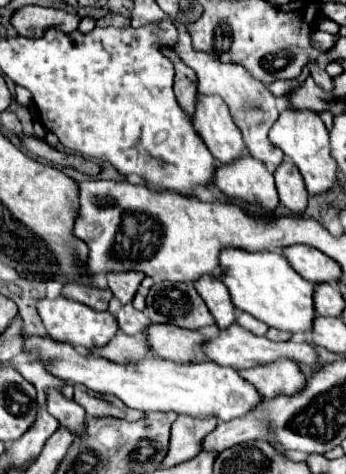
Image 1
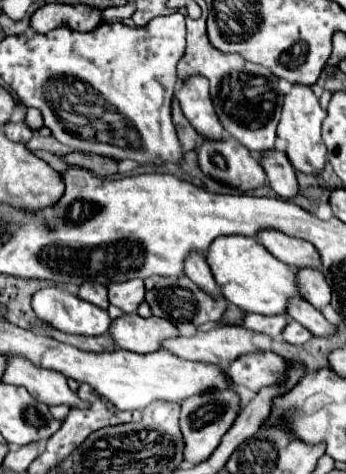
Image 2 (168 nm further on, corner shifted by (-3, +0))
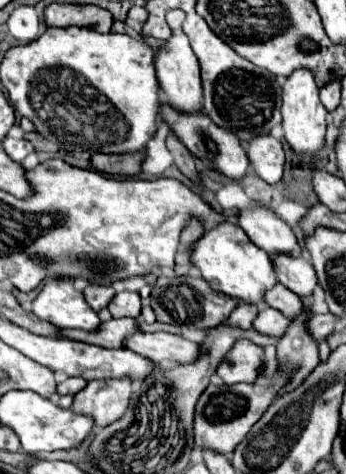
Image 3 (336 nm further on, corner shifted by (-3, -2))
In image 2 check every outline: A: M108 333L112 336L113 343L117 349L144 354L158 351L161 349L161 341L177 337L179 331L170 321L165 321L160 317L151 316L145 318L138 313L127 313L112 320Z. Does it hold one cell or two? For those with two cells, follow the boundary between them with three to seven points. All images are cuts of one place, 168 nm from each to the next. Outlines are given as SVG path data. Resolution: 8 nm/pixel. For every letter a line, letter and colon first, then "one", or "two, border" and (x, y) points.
A: one

